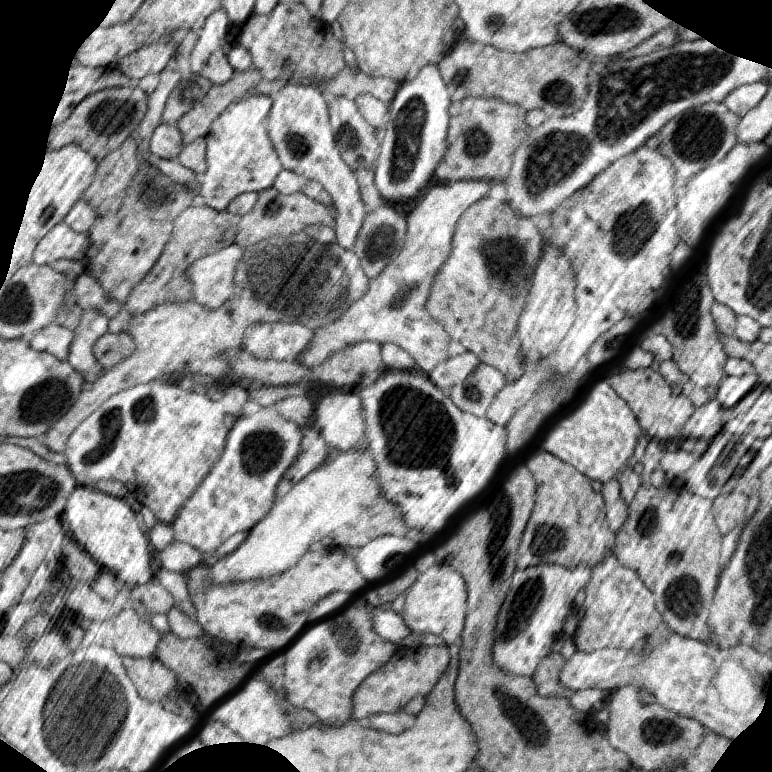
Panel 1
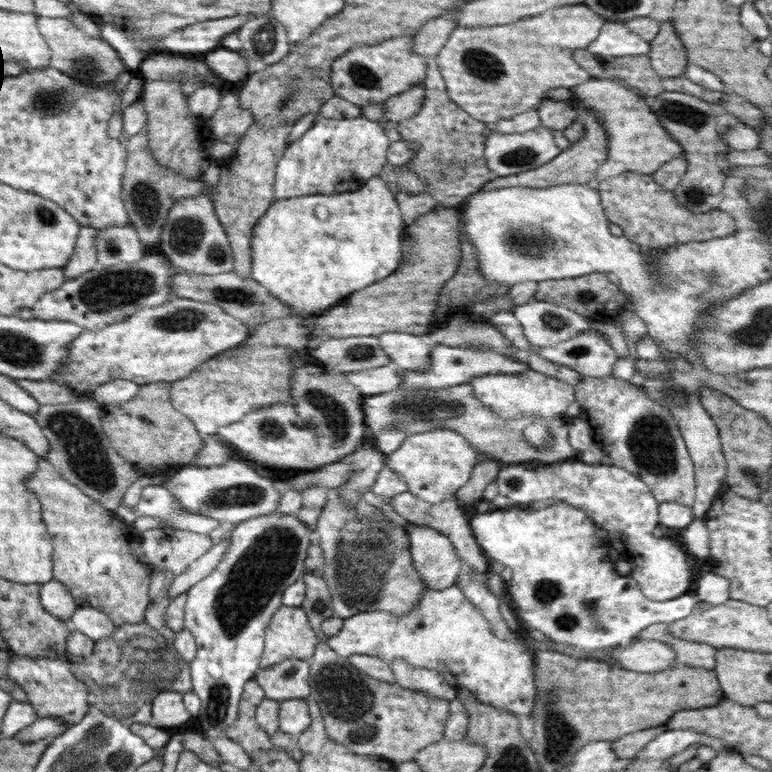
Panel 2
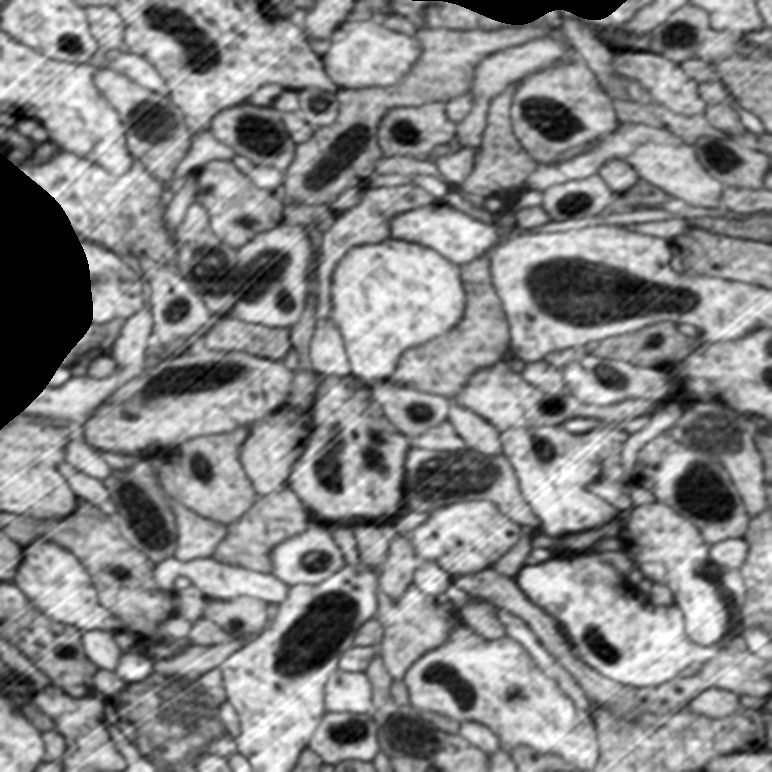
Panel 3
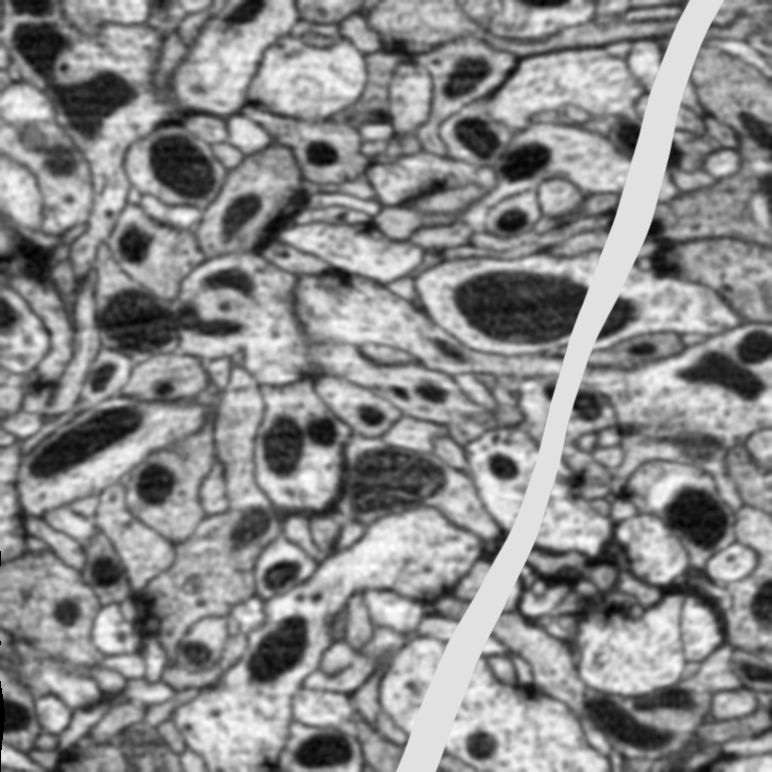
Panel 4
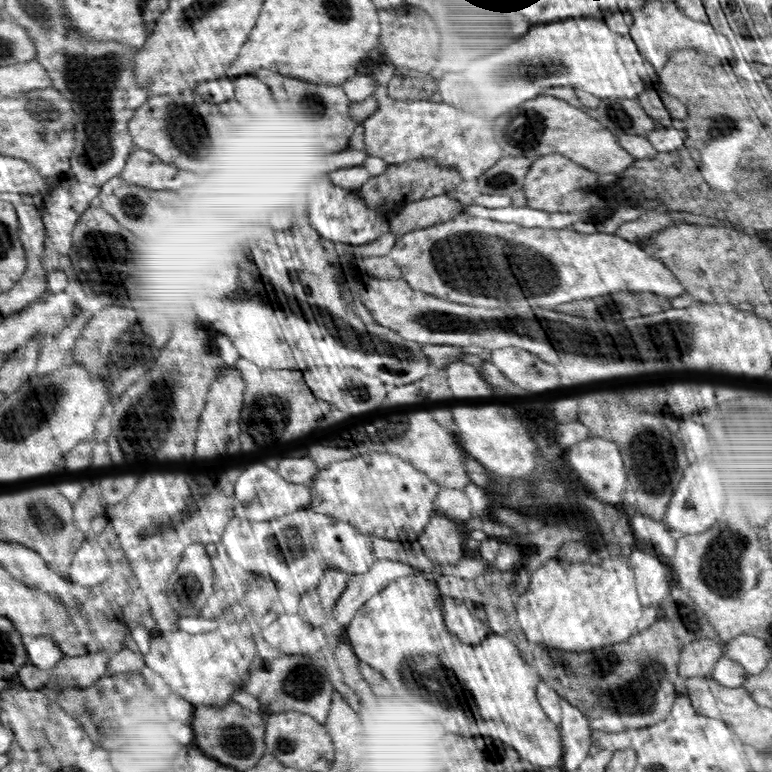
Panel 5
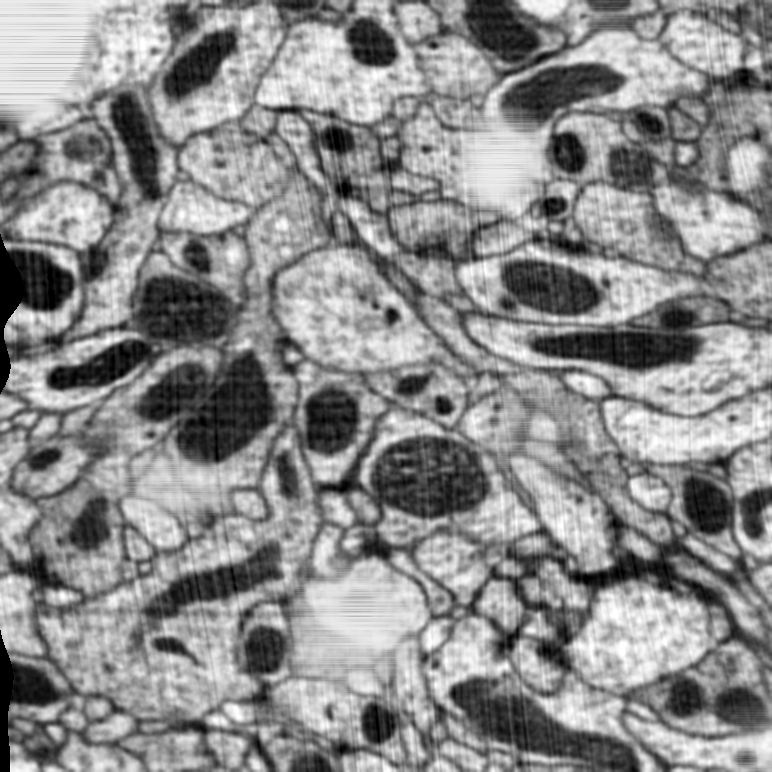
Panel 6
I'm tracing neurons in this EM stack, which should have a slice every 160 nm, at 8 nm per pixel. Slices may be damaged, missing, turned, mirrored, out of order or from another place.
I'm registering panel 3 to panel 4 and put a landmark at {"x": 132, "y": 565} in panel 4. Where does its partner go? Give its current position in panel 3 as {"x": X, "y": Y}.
{"x": 177, "y": 529}

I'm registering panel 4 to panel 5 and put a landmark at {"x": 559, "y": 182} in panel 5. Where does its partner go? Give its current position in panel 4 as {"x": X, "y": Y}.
{"x": 571, "y": 215}

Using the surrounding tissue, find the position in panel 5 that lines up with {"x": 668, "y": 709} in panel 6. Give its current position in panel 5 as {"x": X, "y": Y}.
{"x": 579, "y": 697}

